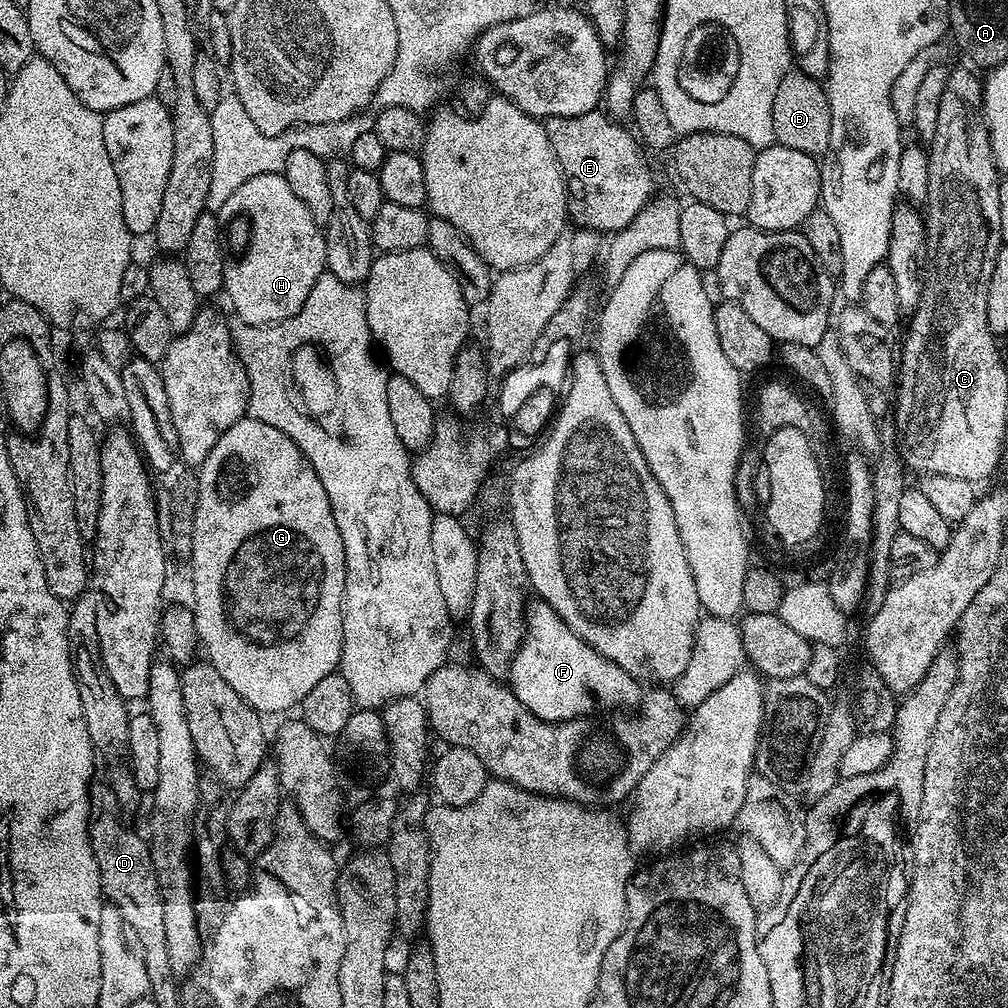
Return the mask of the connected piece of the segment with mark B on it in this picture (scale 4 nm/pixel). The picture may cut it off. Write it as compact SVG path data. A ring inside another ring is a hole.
M789 70L774 94L774 134L776 143L802 150L802 154L823 157L830 142L830 102L825 85L817 77Z

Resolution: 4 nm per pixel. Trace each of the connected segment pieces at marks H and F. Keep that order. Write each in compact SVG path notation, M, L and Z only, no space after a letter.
M264 173L250 178L242 183L234 194L227 198L218 215L221 221L228 222L235 216L248 216L248 245L236 265L231 265L227 273L223 291L228 292L228 300L236 311L235 319L241 324L277 324L283 320L294 318L298 310L310 298L310 290L314 282L326 271L326 236L321 225L306 210L302 198L290 190L290 182L281 173Z
M539 598L533 599L527 605L524 613L524 639L520 642L520 649L512 663L510 673L510 687L512 693L538 718L548 720L557 724L563 720L577 720L579 716L592 716L593 714L604 714L607 708L612 710L632 710L641 703L642 688L641 681L631 676L622 666L610 662L598 650L594 650L562 618L555 612L546 601Z

